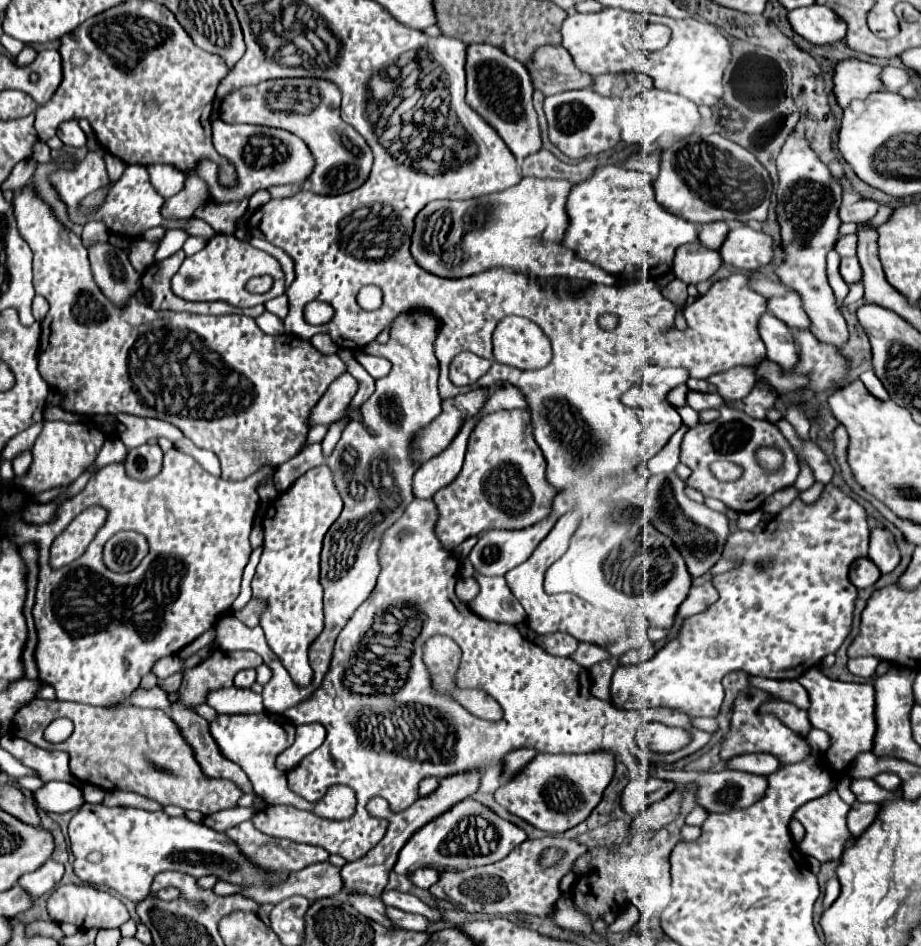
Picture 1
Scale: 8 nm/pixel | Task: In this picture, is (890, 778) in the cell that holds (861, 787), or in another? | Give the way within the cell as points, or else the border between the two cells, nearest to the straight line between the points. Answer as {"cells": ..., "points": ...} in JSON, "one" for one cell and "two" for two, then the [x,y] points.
{"cells":"two","points":[[874,778],[875,783],[878,783],[884,790],[890,792],[897,792],[898,790],[901,790]]}

